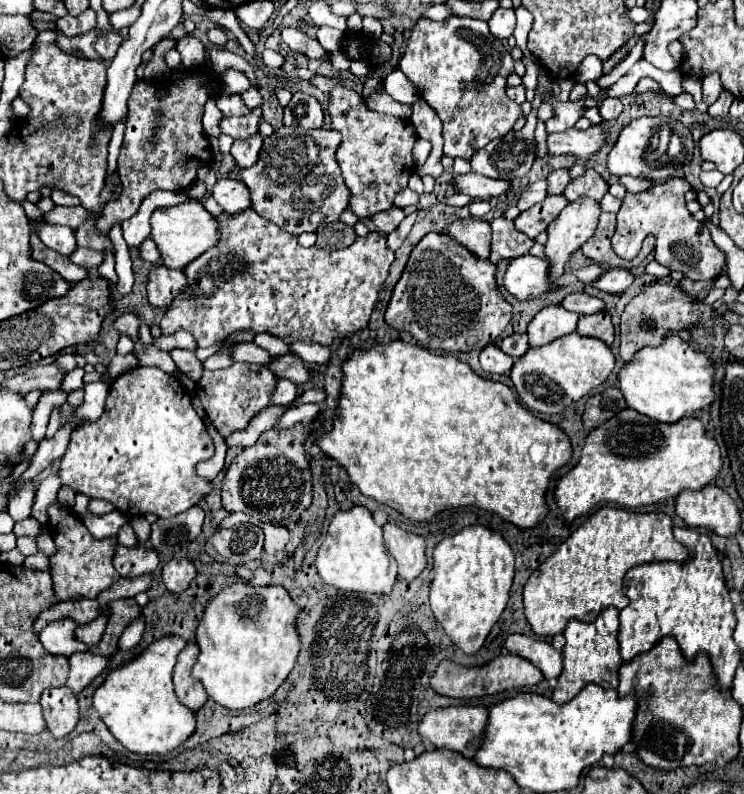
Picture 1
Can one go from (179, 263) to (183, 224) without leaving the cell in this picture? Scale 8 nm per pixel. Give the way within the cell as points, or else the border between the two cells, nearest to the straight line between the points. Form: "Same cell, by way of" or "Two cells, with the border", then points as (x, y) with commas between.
Same cell, by way of (182, 244)

